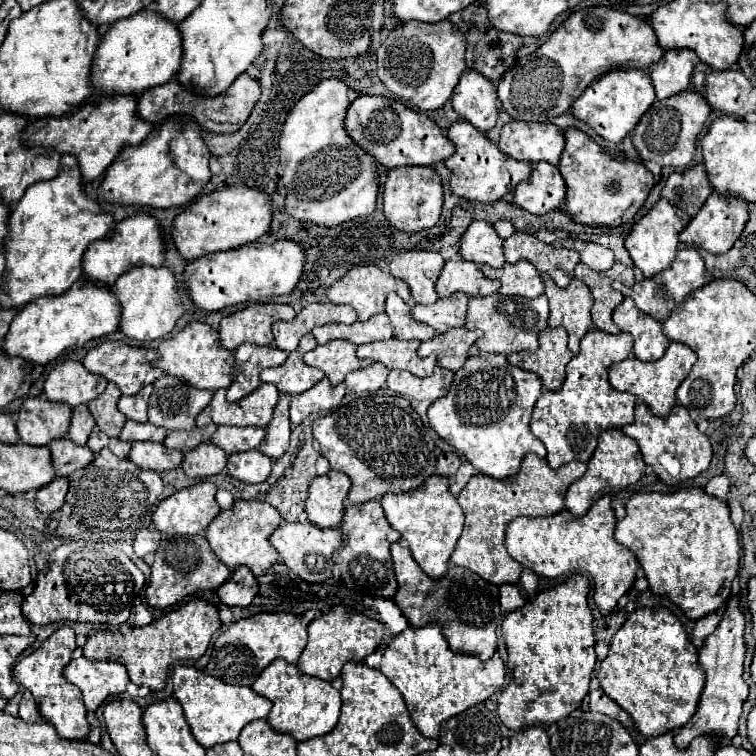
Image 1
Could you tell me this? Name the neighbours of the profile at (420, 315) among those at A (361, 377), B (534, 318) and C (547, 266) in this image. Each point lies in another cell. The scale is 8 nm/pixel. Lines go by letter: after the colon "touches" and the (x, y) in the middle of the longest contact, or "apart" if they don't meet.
A: apart
B: touches (466, 312)
C: apart

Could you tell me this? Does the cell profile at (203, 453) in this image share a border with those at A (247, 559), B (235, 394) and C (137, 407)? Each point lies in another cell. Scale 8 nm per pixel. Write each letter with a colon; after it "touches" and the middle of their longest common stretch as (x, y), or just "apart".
A: apart
B: apart
C: apart

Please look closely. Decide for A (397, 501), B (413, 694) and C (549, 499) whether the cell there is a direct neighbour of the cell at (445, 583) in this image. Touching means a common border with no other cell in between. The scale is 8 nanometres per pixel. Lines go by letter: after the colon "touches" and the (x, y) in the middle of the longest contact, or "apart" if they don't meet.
A: touches (422, 569)
B: touches (448, 642)
C: touches (475, 573)

